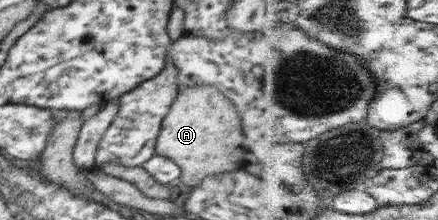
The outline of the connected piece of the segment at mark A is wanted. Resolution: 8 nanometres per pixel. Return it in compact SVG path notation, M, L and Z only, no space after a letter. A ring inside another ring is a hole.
M215 86L180 87L178 97L163 118L161 131L156 139L156 154L172 159L180 167L182 174L179 179L186 186L195 187L208 176L237 169L241 155L247 151L243 145L245 135L241 131L241 119L237 113L233 113L233 103L223 95Z

